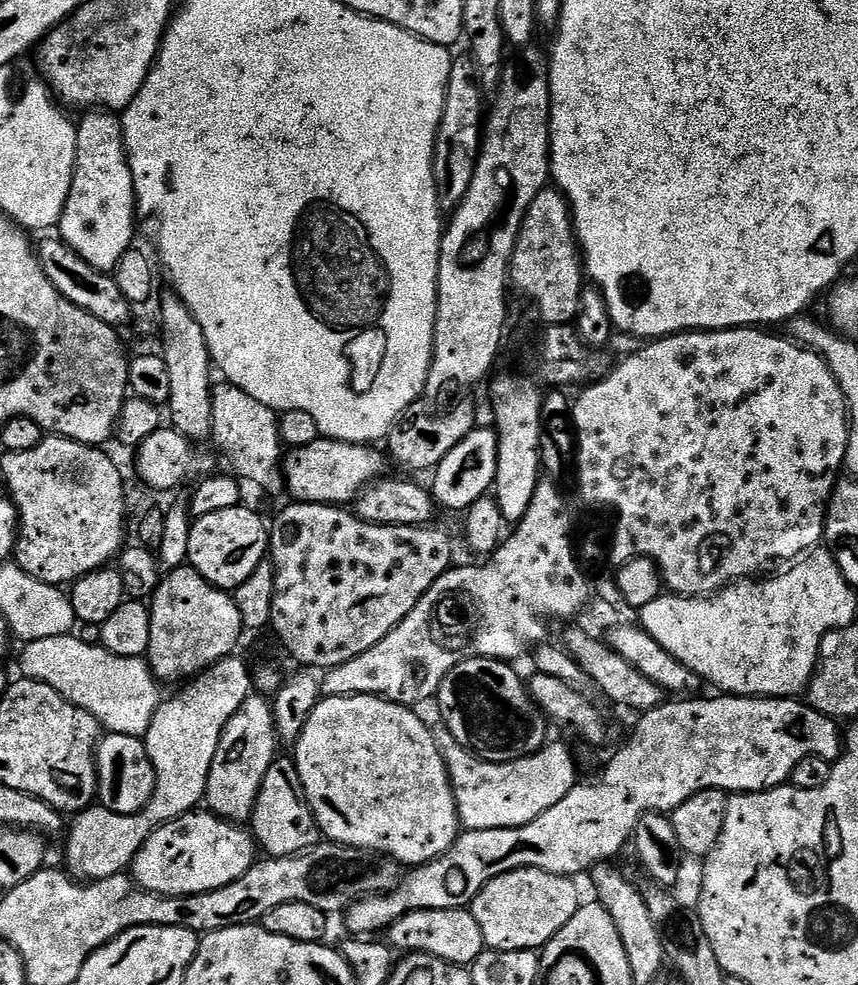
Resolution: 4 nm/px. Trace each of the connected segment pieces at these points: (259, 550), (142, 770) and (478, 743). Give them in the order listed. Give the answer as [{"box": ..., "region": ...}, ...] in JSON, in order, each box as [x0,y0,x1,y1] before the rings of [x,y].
[{"box":[188,506,270,590],"region":[[[247,506],[231,508],[230,510],[218,510],[218,514],[206,514],[199,517],[192,524],[190,530],[190,550],[188,551],[188,564],[196,569],[202,578],[206,578],[216,588],[234,590],[258,570],[260,564],[265,563],[270,552],[270,528],[256,512],[251,512]]]},{"box":[96,732,156,816],"region":[[[108,732],[96,745],[96,787],[99,807],[119,816],[141,812],[156,789],[156,771],[144,741],[129,734]]]},{"box":[434,656,550,764],"region":[[[474,656],[463,660],[458,666],[446,674],[442,686],[437,690],[434,700],[440,703],[440,716],[443,727],[454,734],[454,738],[467,748],[473,756],[479,760],[485,760],[487,764],[505,764],[521,760],[539,752],[549,743],[548,728],[550,721],[544,715],[544,711],[532,701],[528,692],[528,685],[515,672],[511,663],[502,660],[489,660],[486,656]]]}]

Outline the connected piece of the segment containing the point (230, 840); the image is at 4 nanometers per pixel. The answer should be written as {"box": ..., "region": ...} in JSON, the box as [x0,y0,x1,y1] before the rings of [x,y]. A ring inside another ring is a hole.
{"box":[130,810,258,896],"region":[[[193,810],[166,822],[146,838],[132,859],[130,875],[140,888],[159,896],[193,896],[218,890],[257,863],[258,845],[251,831],[207,810]]]}

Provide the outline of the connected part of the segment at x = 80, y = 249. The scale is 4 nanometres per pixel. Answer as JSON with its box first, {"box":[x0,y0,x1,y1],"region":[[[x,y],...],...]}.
{"box":[58,110,136,273],"region":[[[92,110],[84,121],[76,124],[77,158],[73,170],[73,184],[68,202],[58,225],[59,239],[71,246],[90,266],[99,272],[111,273],[129,248],[133,247],[132,235],[136,232],[136,187],[128,165],[128,153],[124,151],[124,129],[119,115],[108,110]]]}

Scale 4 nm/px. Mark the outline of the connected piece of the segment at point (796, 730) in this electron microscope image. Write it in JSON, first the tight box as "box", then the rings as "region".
{"box":[346,694,842,938],"region":[[[716,694],[713,700],[696,700],[700,698],[676,698],[671,702],[659,704],[657,708],[650,709],[649,712],[643,713],[639,717],[640,720],[636,724],[636,729],[632,732],[632,737],[629,738],[628,744],[624,744],[612,756],[612,761],[604,768],[604,773],[601,774],[600,780],[596,780],[593,784],[584,784],[577,782],[570,790],[570,794],[566,794],[566,798],[562,798],[562,802],[558,802],[554,806],[550,806],[550,810],[546,810],[546,814],[538,814],[538,818],[534,818],[534,822],[530,822],[526,826],[518,826],[517,828],[499,828],[498,830],[474,830],[473,832],[464,830],[456,837],[456,840],[450,846],[450,850],[446,850],[446,854],[442,854],[436,860],[431,860],[425,864],[413,867],[412,872],[401,879],[400,884],[393,892],[383,892],[381,896],[368,896],[364,900],[360,900],[357,904],[351,904],[346,909],[346,917],[348,916],[349,933],[355,934],[360,938],[368,938],[373,934],[383,933],[394,922],[398,922],[398,918],[402,918],[407,912],[417,912],[418,910],[454,910],[455,908],[468,908],[474,902],[474,898],[487,884],[494,878],[498,878],[502,874],[510,874],[519,868],[537,868],[538,870],[546,870],[550,874],[558,874],[559,876],[579,877],[579,872],[584,874],[591,873],[592,869],[597,868],[605,862],[615,861],[615,856],[623,850],[624,847],[629,847],[630,841],[633,839],[638,822],[647,812],[663,812],[670,814],[678,806],[682,806],[682,802],[686,802],[690,798],[694,798],[694,794],[698,794],[702,790],[722,790],[729,794],[739,794],[742,792],[765,792],[768,788],[779,788],[787,785],[792,779],[792,771],[798,767],[802,761],[811,756],[817,756],[823,760],[834,762],[840,757],[842,751],[842,728],[837,721],[831,720],[829,716],[822,715],[818,710],[814,710],[806,702],[801,702],[796,698],[757,698],[754,696],[730,696],[727,694]]]}

